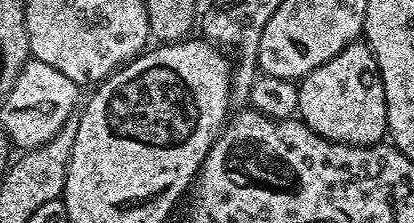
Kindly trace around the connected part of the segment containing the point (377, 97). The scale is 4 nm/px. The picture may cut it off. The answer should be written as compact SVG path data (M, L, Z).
M356 40L349 43L340 54L333 56L333 60L306 74L298 83L298 89L298 117L321 137L328 138L331 142L344 142L346 146L374 146L384 141L387 134L385 88L375 53L366 41Z

